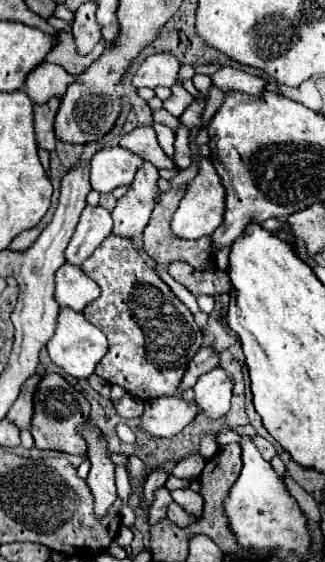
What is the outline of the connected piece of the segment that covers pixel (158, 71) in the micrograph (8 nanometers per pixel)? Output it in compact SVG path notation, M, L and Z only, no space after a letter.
M156 53L144 59L138 73L134 75L132 83L134 87L150 87L156 91L156 97L160 101L170 99L170 89L178 81L180 61L172 53Z

